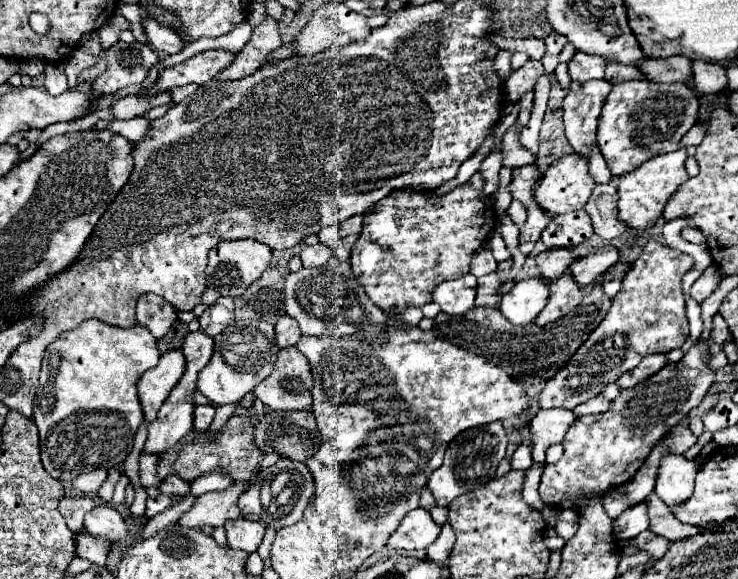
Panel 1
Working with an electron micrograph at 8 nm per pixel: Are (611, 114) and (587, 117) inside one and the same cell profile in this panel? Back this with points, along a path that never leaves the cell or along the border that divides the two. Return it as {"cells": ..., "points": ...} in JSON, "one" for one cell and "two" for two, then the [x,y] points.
{"cells":"two","points":[[613,84],[612,90],[608,97],[606,97],[606,102],[600,113],[597,128],[597,144],[614,179]]}

